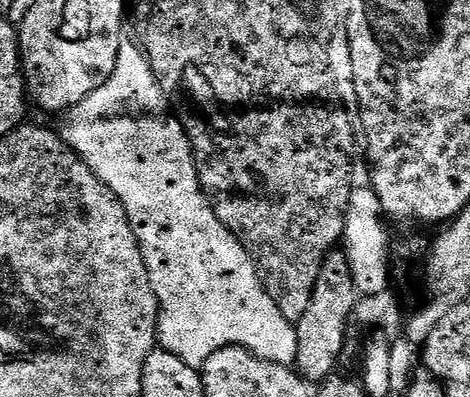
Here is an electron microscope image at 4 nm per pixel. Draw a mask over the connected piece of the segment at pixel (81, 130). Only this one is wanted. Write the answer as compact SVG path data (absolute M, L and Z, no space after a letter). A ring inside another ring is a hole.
M128 39L113 58L113 64L113 75L109 75L97 91L85 95L81 103L62 114L63 122L57 125L57 132L79 156L79 160L90 167L93 175L109 187L111 194L121 203L131 226L137 226L135 238L153 295L159 304L158 348L196 367L202 366L213 351L227 345L247 349L253 355L278 365L294 366L297 359L295 325L281 315L277 303L273 303L271 296L263 290L259 272L245 251L243 242L223 226L207 201L199 185L191 141L185 135L182 123L169 108L166 93L156 92L153 88L151 64L142 48ZM107 149L119 149L119 154L110 153Z

